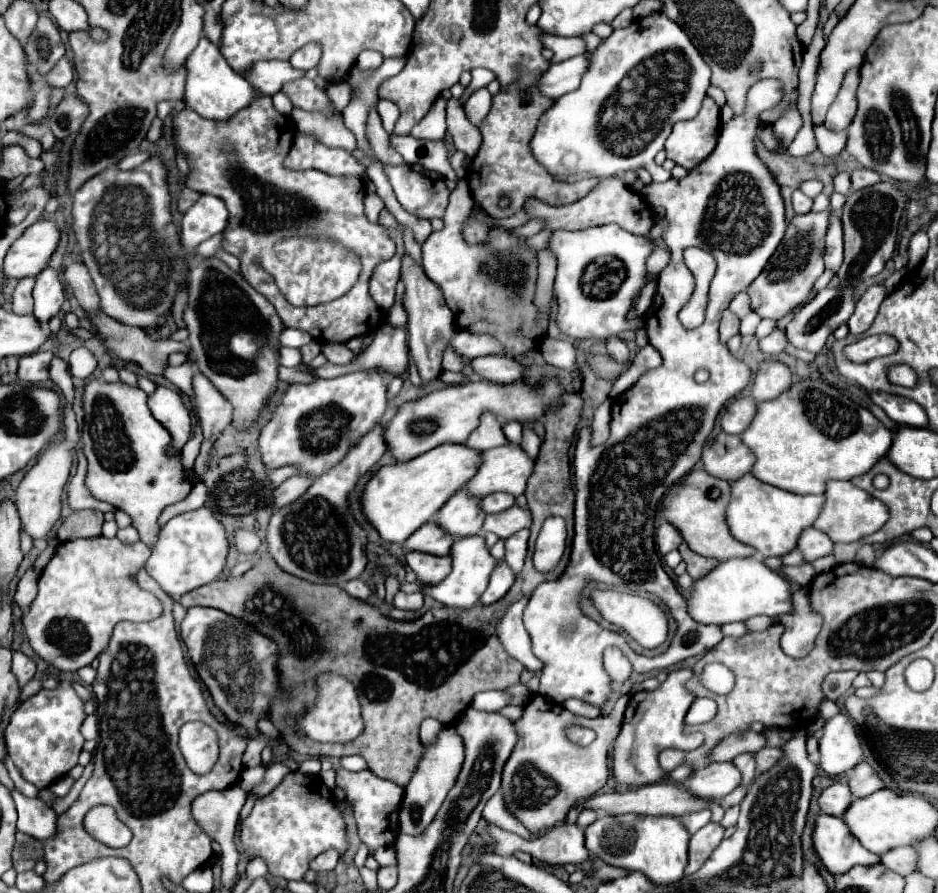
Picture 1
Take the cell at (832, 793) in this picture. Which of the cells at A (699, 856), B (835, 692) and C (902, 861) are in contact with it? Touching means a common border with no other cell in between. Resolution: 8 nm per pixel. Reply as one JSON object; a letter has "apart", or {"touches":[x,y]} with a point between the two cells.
{"A":"apart","B":"apart","C":"apart"}

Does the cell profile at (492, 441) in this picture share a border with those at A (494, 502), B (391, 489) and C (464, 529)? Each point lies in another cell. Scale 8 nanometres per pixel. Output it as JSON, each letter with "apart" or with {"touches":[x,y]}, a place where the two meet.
{"A":"apart","B":{"touches":[471,448]},"C":"apart"}

